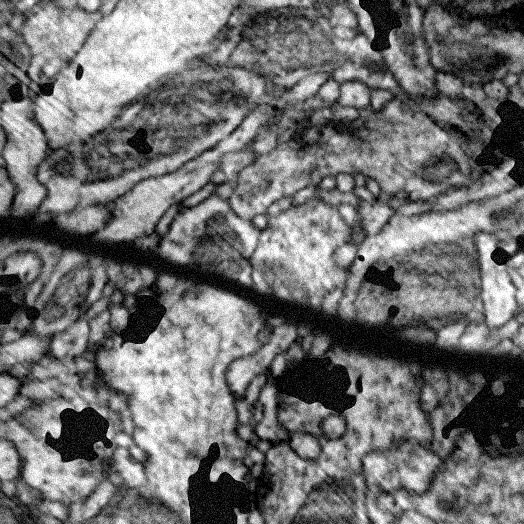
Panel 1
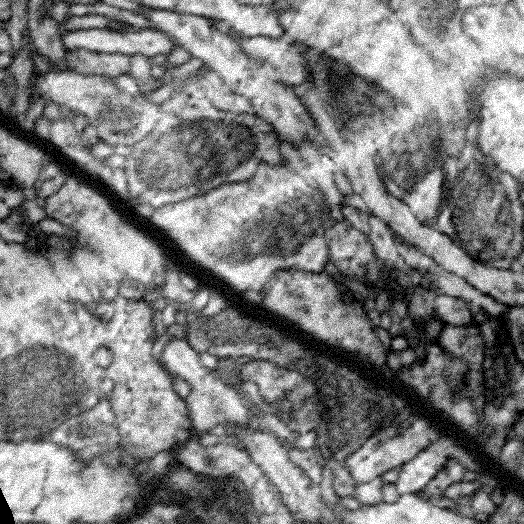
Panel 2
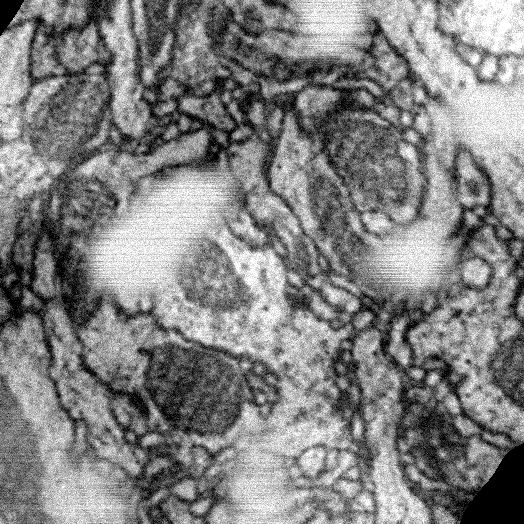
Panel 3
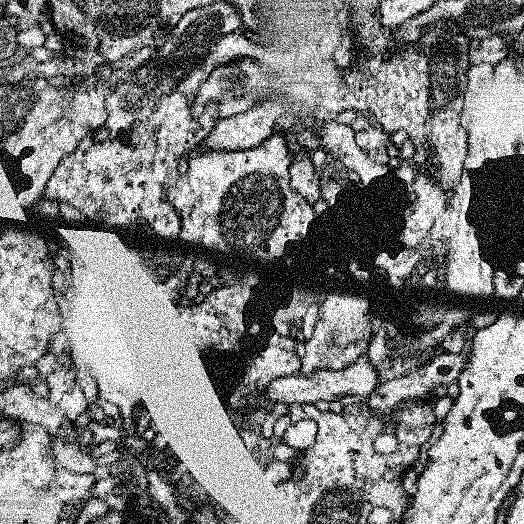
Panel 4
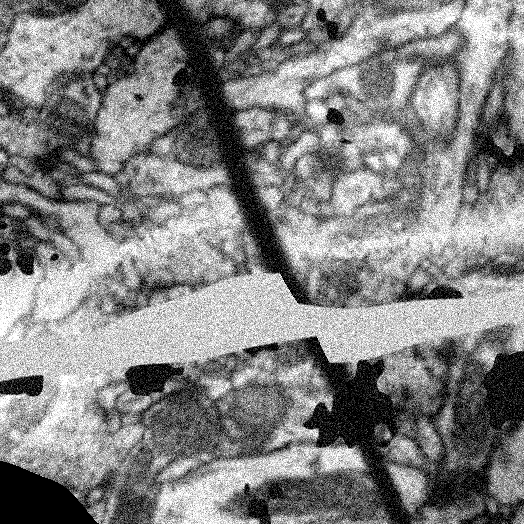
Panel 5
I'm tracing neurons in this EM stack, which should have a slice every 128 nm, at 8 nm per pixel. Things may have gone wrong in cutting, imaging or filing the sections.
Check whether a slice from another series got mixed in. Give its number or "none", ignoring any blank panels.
none

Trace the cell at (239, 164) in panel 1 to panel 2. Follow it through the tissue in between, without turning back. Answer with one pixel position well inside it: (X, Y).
(381, 238)

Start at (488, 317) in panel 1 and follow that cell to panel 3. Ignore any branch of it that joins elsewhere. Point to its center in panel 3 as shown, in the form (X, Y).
(282, 63)

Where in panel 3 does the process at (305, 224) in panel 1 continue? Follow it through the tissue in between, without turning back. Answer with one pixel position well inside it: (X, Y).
(246, 160)

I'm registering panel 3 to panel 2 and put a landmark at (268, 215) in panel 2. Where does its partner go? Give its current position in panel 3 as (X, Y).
(221, 292)

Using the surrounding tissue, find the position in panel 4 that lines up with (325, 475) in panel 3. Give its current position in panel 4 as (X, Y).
(94, 439)

